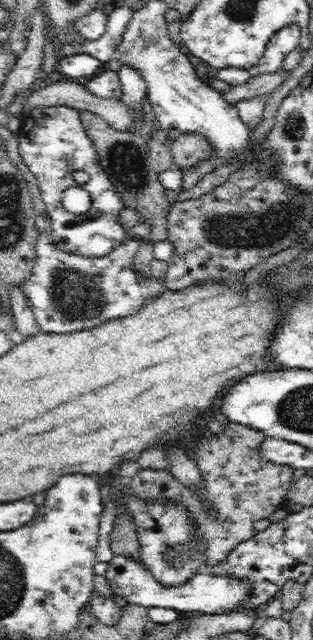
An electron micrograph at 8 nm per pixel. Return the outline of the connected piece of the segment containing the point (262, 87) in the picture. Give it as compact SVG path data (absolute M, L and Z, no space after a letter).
M281 68L276 72L260 73L251 76L244 84L231 86L229 90L222 92L222 96L230 103L248 100L257 96L268 95L276 90L285 80L287 74Z

